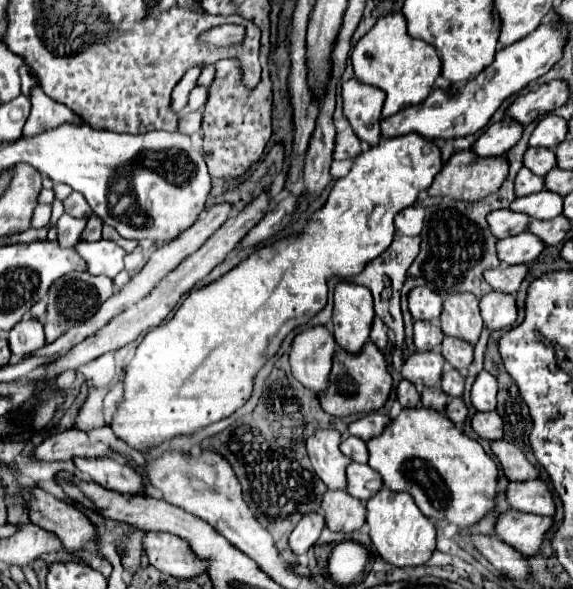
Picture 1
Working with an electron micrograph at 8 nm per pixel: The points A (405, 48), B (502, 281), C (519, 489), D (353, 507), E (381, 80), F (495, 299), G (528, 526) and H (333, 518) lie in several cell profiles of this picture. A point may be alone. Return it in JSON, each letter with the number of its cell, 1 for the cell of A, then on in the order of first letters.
{"A":1,"B":2,"C":3,"D":4,"E":1,"F":5,"G":6,"H":4}

